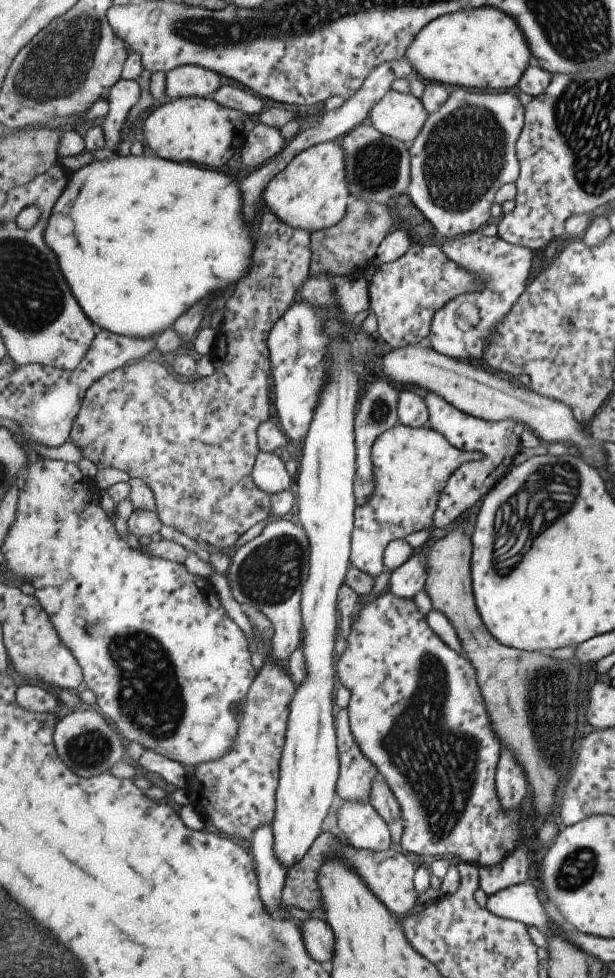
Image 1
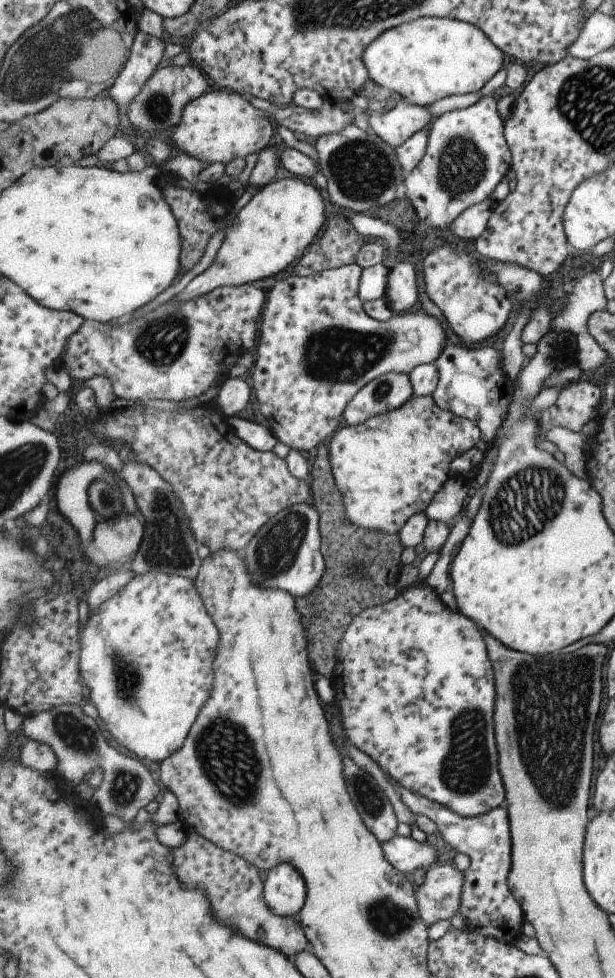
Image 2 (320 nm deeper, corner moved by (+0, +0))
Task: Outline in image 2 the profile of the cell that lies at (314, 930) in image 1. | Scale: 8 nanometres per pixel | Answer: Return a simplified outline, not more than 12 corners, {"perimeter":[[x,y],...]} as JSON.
{"perimeter":[[189,829],[172,850],[185,888],[217,916],[287,956],[307,948],[299,919],[266,900],[257,865]]}

